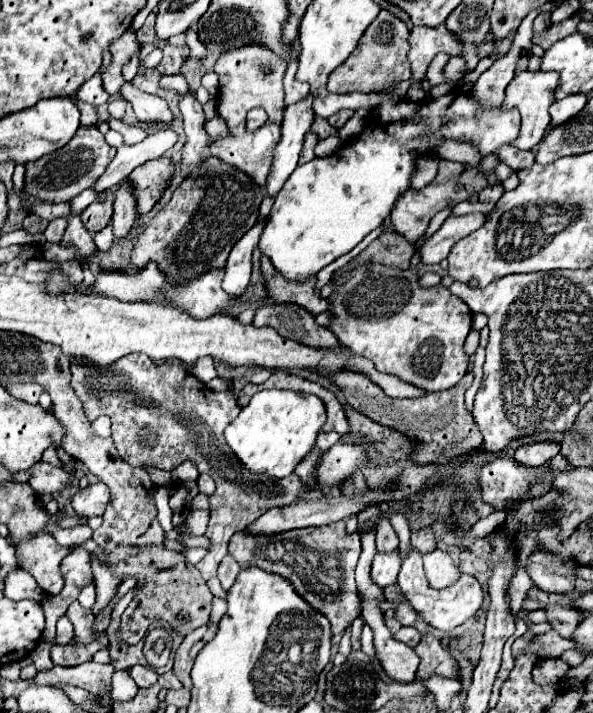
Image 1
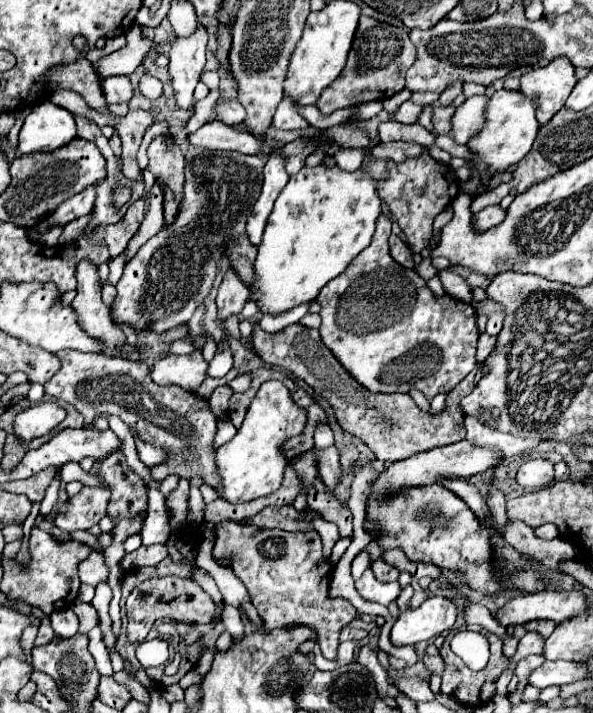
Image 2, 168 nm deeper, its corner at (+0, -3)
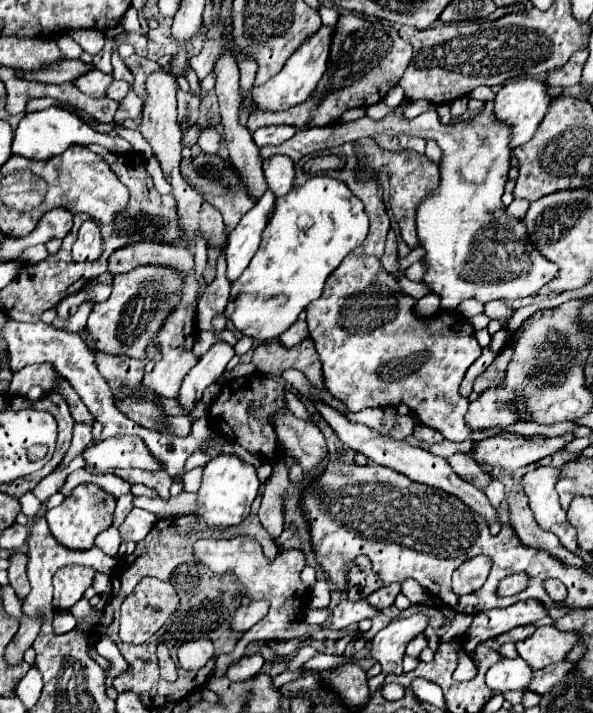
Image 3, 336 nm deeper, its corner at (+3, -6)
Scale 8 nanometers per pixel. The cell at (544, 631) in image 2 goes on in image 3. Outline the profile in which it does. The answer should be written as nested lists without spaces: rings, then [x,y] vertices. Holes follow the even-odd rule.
[[[533,624],[519,626],[519,628],[515,628],[515,630],[509,630],[507,634],[497,636],[497,642],[499,642],[499,644],[505,644],[505,642],[519,642],[519,640],[523,640],[523,638],[529,638],[529,636],[533,634],[533,630],[535,630]]]

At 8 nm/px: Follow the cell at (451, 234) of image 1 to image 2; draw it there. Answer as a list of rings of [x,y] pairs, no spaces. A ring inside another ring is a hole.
[[[490,205],[486,209],[482,209],[480,213],[476,213],[472,217],[472,223],[480,229],[480,231],[486,231],[486,229],[492,229],[496,227],[498,223],[502,223],[506,217],[506,209],[502,209],[500,205]]]

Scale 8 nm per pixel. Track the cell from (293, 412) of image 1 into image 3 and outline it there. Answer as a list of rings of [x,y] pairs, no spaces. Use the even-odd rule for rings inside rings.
[[[219,454],[219,456],[211,458],[205,466],[203,482],[197,492],[199,502],[201,502],[201,510],[197,514],[199,514],[201,522],[195,528],[201,528],[201,526],[225,528],[225,526],[243,522],[249,516],[249,510],[257,496],[259,486],[261,486],[261,482],[257,478],[255,466],[241,460],[237,454]]]

